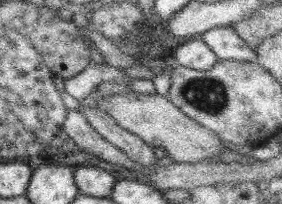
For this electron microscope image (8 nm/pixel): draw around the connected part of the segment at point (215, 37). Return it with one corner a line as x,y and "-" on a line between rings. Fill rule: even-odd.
232,26
213,27
213,29
205,31
203,35
202,41
219,60
235,59
255,62
257,59
256,51
239,38

